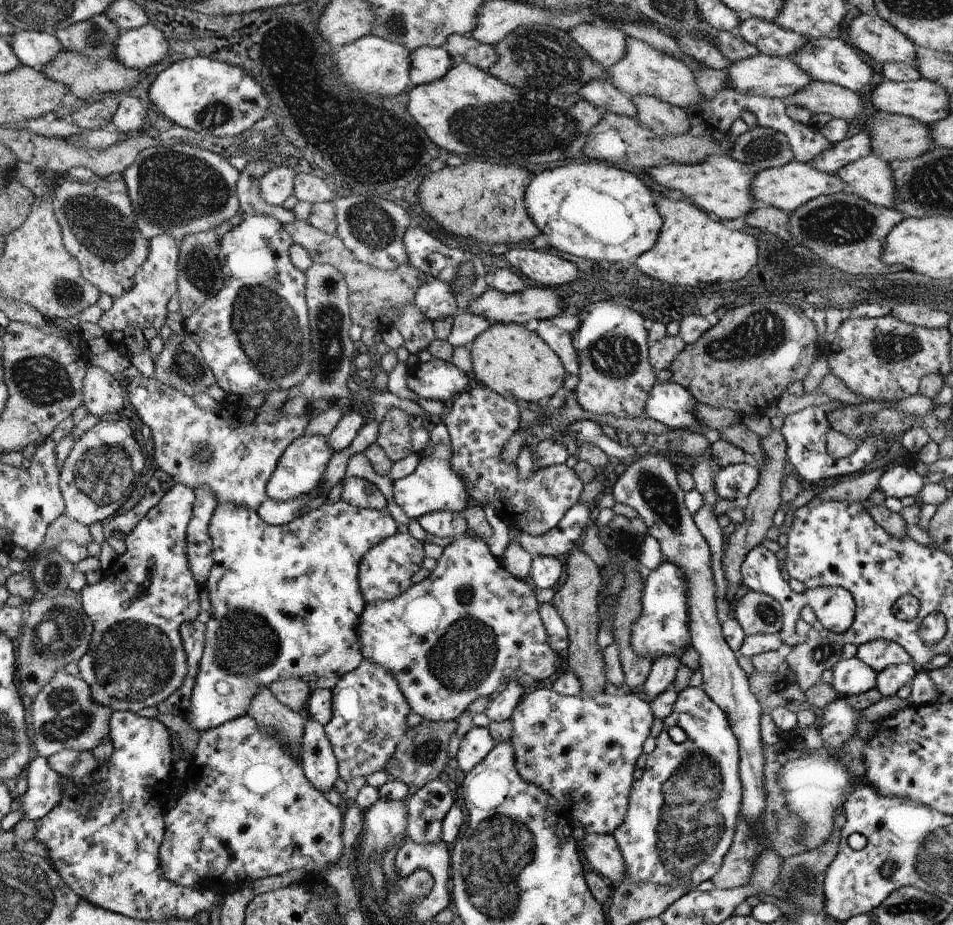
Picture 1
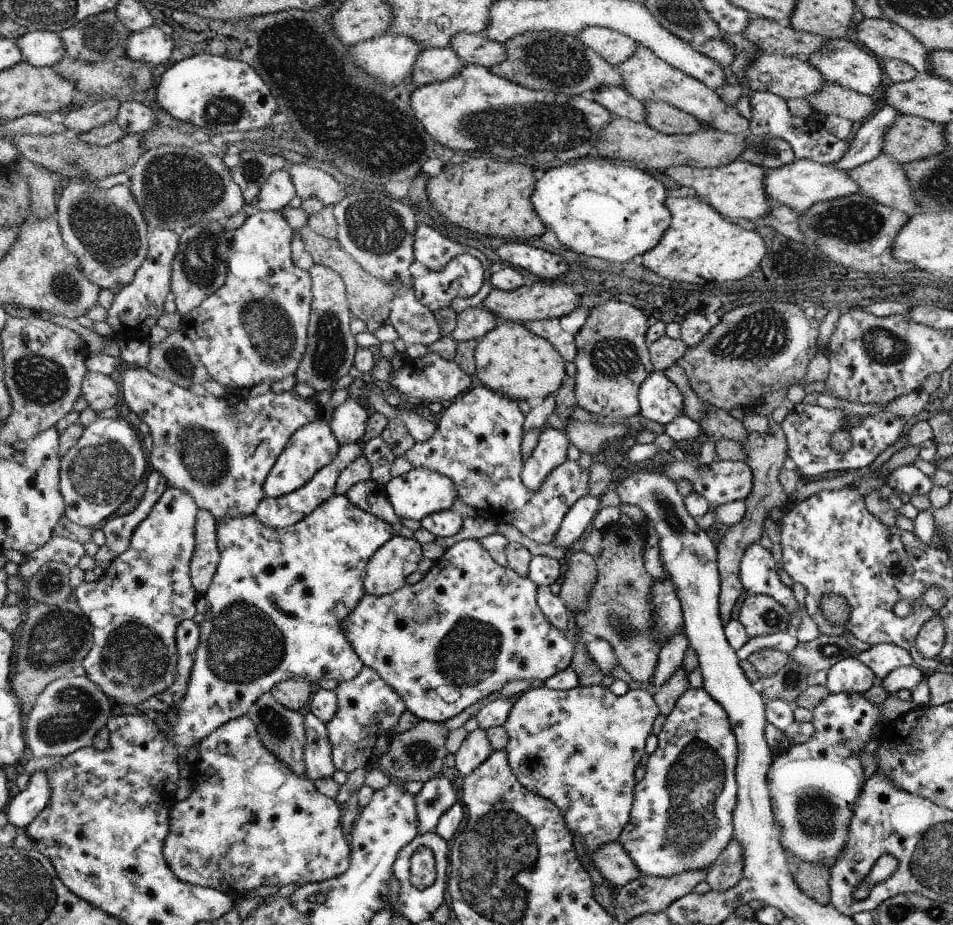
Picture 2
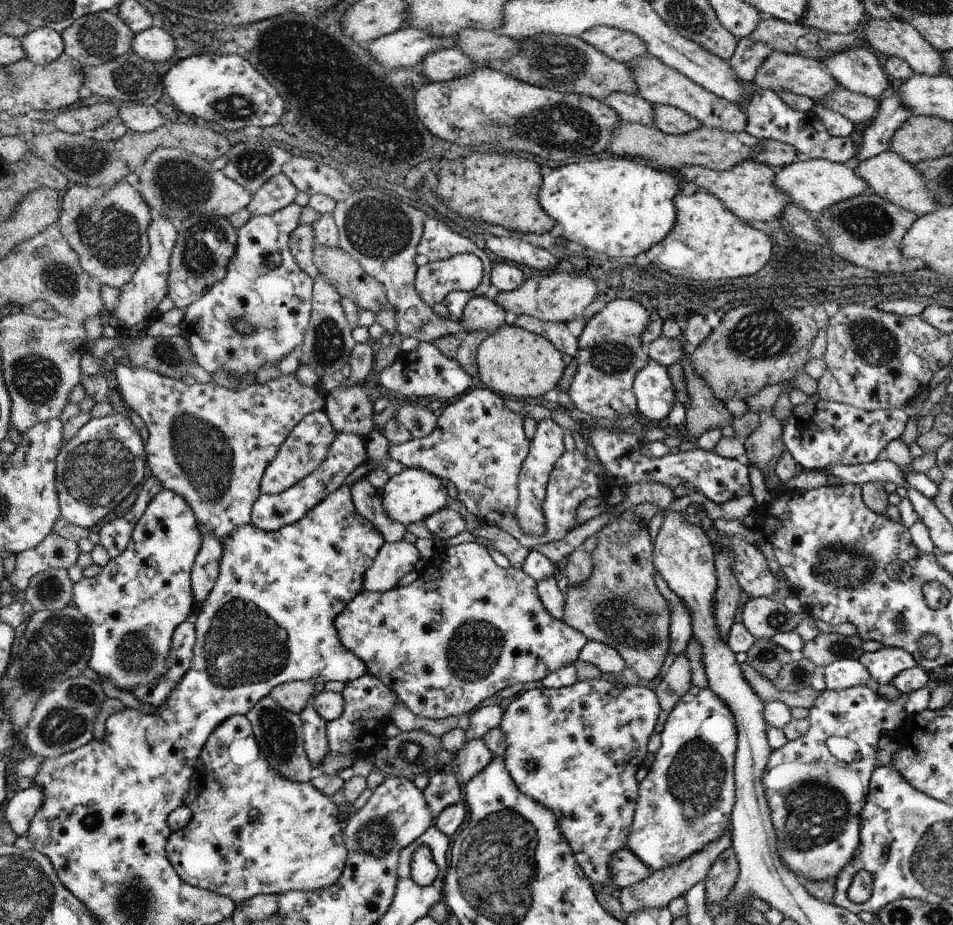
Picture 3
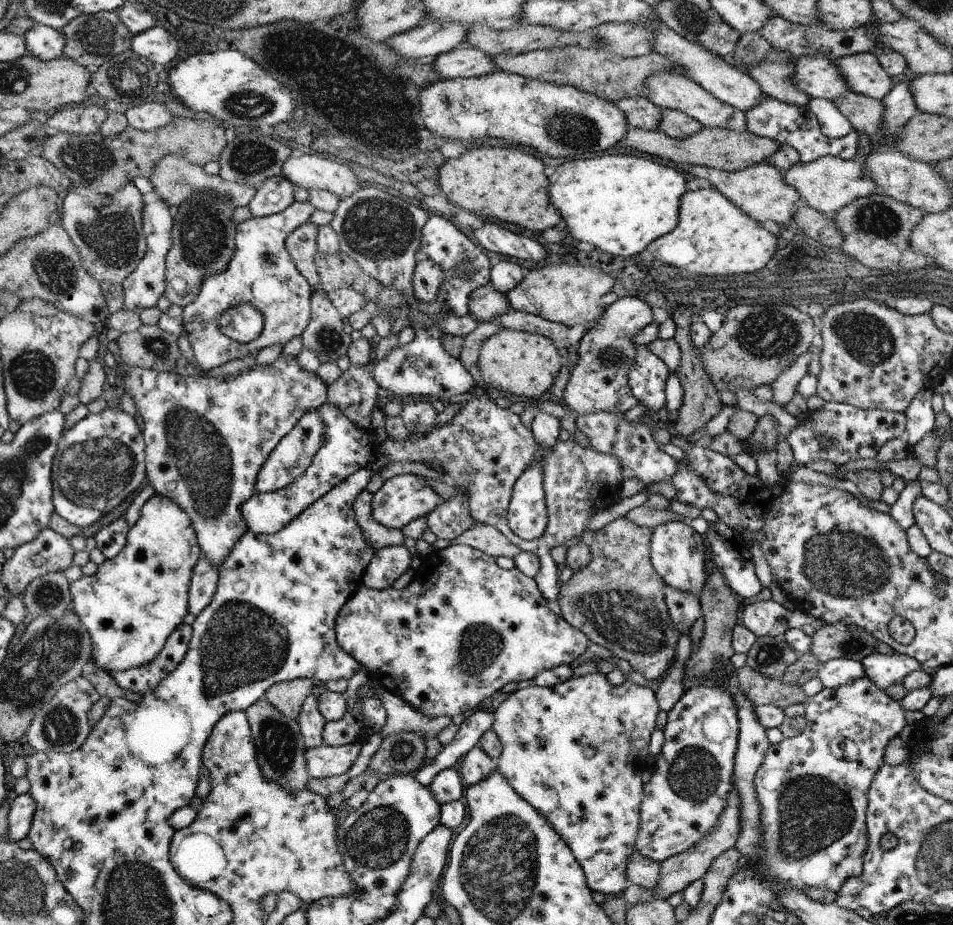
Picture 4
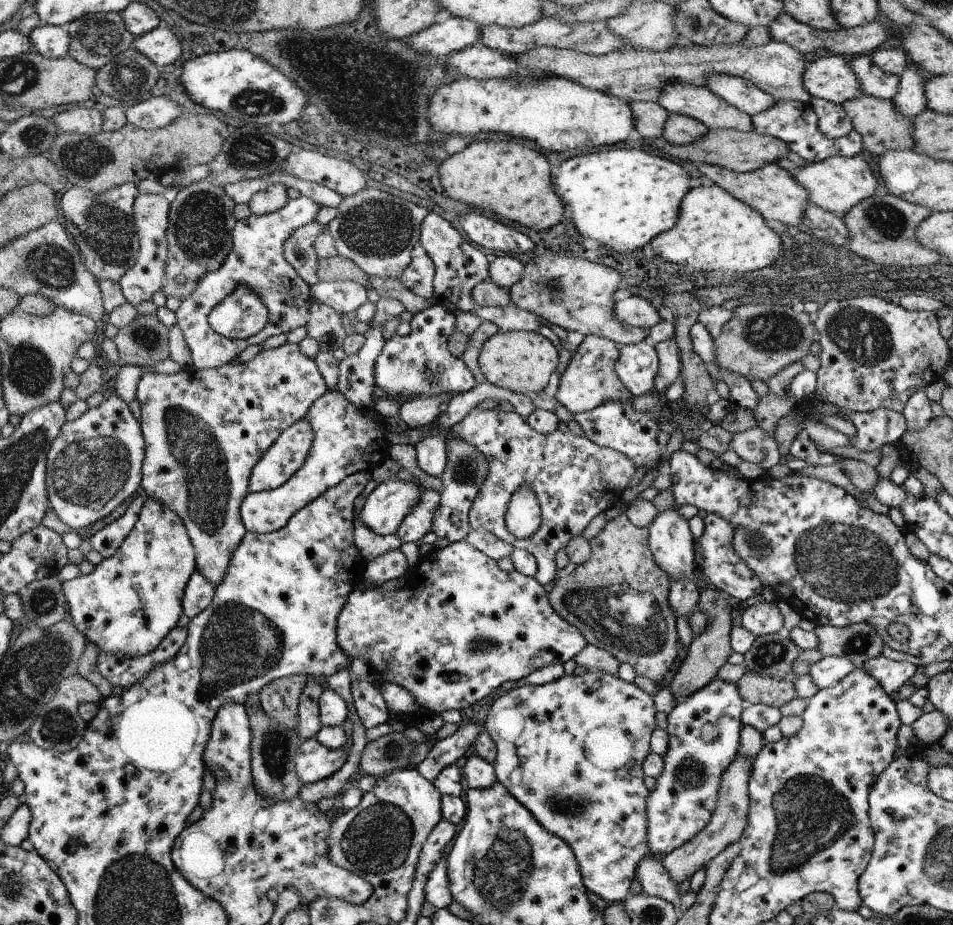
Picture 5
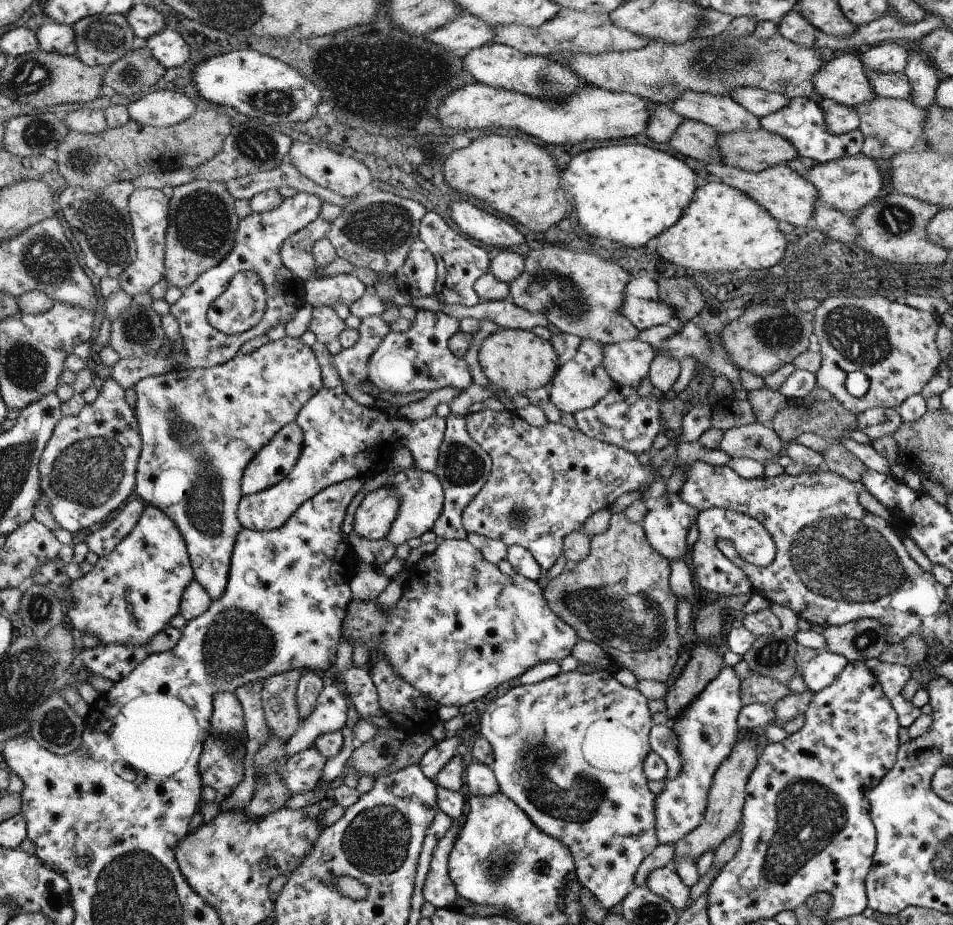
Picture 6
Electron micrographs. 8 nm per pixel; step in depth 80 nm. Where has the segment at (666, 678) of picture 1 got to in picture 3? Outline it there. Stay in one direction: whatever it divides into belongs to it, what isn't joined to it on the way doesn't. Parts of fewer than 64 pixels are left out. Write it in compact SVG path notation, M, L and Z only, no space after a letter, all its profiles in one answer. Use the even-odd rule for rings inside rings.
M659 572L654 573L654 583L662 596L670 604L670 642L664 668L670 666L677 656L680 656L688 648L688 642L692 640L691 618L684 603L670 590L666 580Z

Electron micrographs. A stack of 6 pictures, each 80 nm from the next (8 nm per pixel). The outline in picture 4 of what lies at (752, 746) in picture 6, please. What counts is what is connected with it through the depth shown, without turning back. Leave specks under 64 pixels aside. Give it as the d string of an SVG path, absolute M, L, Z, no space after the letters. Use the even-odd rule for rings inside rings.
M734 788L728 795L726 808L720 815L719 821L716 823L716 826L713 827L712 832L702 838L700 842L697 842L691 849L674 855L659 864L659 877L657 878L656 886L653 890L638 885L628 884L622 894L620 894L628 903L628 906L637 905L638 903L644 903L650 900L666 901L673 894L682 893L688 885L691 885L698 879L702 879L716 858L736 844L740 832L739 804L740 799Z

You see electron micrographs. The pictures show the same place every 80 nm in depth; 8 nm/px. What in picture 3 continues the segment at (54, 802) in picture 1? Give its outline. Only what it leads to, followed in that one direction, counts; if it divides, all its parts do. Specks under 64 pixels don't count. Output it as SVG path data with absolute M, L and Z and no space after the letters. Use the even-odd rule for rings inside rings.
M32 780L29 788L18 791L5 804L2 816L10 823L12 830L19 837L26 834L31 822L35 818L35 814L42 808L45 800L46 795L43 787L37 785L37 782Z

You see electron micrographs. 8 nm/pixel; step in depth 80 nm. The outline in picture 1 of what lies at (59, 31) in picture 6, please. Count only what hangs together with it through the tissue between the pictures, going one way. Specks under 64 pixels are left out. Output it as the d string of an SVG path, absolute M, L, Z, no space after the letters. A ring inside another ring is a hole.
M22 31L7 37L8 42L26 67L42 71L43 66L51 61L62 49L61 42L44 31Z

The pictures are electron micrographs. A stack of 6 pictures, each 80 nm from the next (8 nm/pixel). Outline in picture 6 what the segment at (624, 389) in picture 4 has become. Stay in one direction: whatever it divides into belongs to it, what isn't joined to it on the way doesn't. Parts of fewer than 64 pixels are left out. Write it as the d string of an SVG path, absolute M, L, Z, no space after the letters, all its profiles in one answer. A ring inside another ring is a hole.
M626 296L621 313L639 330L643 331L656 325L672 324L675 311L661 300L653 301ZM583 338L574 358L559 367L550 382L552 388L549 399L561 412L575 415L578 411L593 407L615 387L615 382L603 366L604 347L604 342Z

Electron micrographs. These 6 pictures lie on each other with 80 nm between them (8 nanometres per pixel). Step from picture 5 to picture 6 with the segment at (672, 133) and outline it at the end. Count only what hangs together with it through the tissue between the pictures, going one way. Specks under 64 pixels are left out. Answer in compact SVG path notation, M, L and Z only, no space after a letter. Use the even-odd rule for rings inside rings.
M684 119L676 127L675 133L669 140L675 152L686 157L708 163L722 163L719 155L718 132L707 124Z

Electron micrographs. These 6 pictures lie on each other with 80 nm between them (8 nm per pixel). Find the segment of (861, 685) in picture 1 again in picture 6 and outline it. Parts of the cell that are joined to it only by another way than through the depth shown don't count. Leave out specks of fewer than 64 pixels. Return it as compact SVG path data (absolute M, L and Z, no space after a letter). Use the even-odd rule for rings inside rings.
M828 650L821 651L798 674L804 677L806 685L812 693L817 693L830 686L849 663L847 658Z

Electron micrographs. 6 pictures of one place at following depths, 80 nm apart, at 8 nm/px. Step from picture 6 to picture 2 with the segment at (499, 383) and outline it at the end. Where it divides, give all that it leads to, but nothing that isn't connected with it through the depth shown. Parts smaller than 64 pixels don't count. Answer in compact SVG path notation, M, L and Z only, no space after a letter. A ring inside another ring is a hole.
M500 321L492 330L489 330L478 340L475 351L476 376L483 386L504 395L512 400L528 400L528 398L546 398L560 388L562 380L567 378L564 369L565 360L560 353L545 338L528 330L524 324L513 321Z

